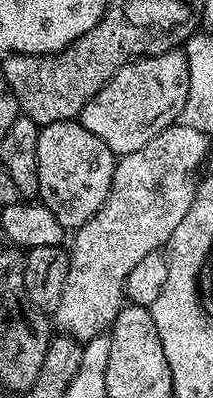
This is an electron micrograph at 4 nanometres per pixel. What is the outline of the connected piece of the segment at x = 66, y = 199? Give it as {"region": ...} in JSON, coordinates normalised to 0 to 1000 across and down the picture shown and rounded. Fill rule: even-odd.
{"region":[[[263,302],[178,329],[169,412],[178,415],[178,497],[263,543],[296,580],[362,583],[507,503],[545,392],[469,342],[432,342],[380,304]]]}

